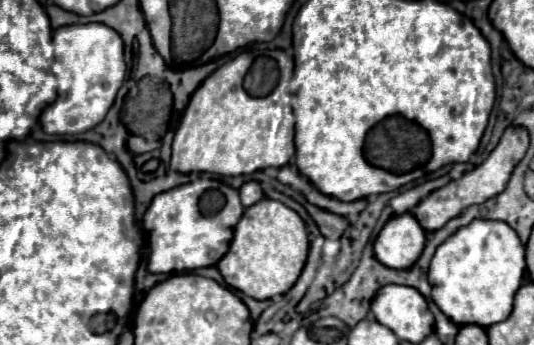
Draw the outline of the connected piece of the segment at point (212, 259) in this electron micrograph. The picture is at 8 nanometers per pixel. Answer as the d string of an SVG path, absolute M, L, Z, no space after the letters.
M199 178L157 194L143 216L143 228L151 246L149 272L171 274L215 266L227 252L233 238L233 226L239 222L241 214L243 204L239 192L211 178Z

